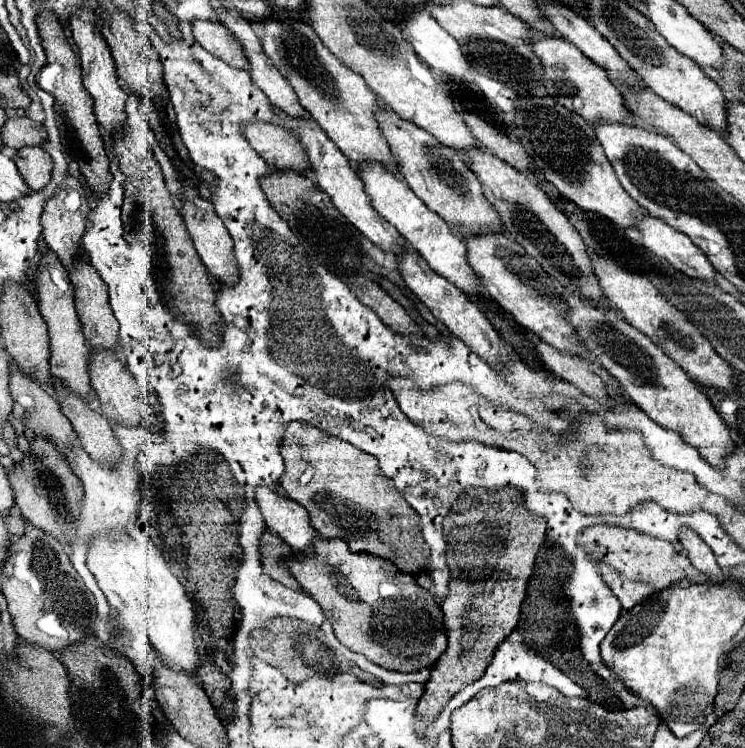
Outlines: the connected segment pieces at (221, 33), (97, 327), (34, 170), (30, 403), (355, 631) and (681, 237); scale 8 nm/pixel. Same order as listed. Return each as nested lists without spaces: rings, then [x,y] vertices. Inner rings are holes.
[[[193,19],[191,29],[193,29],[193,37],[203,49],[213,53],[221,61],[229,63],[231,67],[247,69],[247,63],[243,63],[243,51],[239,51],[239,43],[235,43],[235,39],[227,35],[227,29],[221,23]]]
[[[77,257],[71,267],[69,267],[69,279],[75,287],[75,309],[79,315],[79,321],[83,325],[83,335],[85,339],[93,345],[93,347],[103,347],[109,351],[117,349],[117,323],[115,317],[111,315],[111,307],[109,307],[109,293],[107,293],[107,285],[105,281],[99,277],[99,273],[93,269],[93,265],[89,265],[87,261],[83,261],[81,257]]]
[[[39,145],[21,147],[17,151],[17,155],[13,157],[13,161],[15,161],[21,177],[33,191],[43,189],[47,185],[47,179],[51,179],[51,167],[53,167],[51,157]]]
[[[11,371],[9,377],[11,377],[9,391],[11,391],[11,397],[13,397],[15,419],[21,419],[23,425],[29,427],[33,433],[45,435],[45,437],[53,439],[55,443],[69,445],[71,441],[75,441],[75,433],[73,433],[73,427],[71,427],[69,419],[61,413],[59,403],[41,387],[41,383],[35,383],[35,379],[27,377],[23,371]]]
[[[315,537],[311,553],[297,553],[285,559],[287,569],[299,581],[299,585],[321,605],[325,617],[331,621],[335,637],[355,653],[365,655],[369,661],[403,673],[433,667],[439,655],[447,649],[447,633],[443,625],[443,611],[433,595],[415,583],[415,577],[399,571],[387,559],[353,553],[343,539]]]
[[[643,211],[637,229],[643,237],[643,245],[659,257],[667,259],[675,269],[703,281],[715,281],[715,269],[703,251],[699,251],[699,247],[695,247],[695,243],[685,233],[669,227],[661,219],[655,219],[647,211]]]

